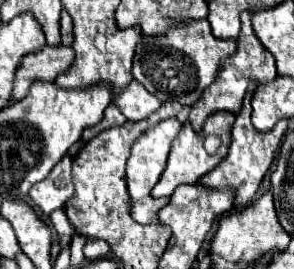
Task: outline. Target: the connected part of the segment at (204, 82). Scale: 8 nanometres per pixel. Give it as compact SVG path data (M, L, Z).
M193 20L179 28L171 28L161 38L143 36L137 44L133 58L133 78L139 80L147 90L163 102L181 102L183 106L193 106L203 90L217 78L223 60L237 52L235 40L219 40L211 36L207 20Z

